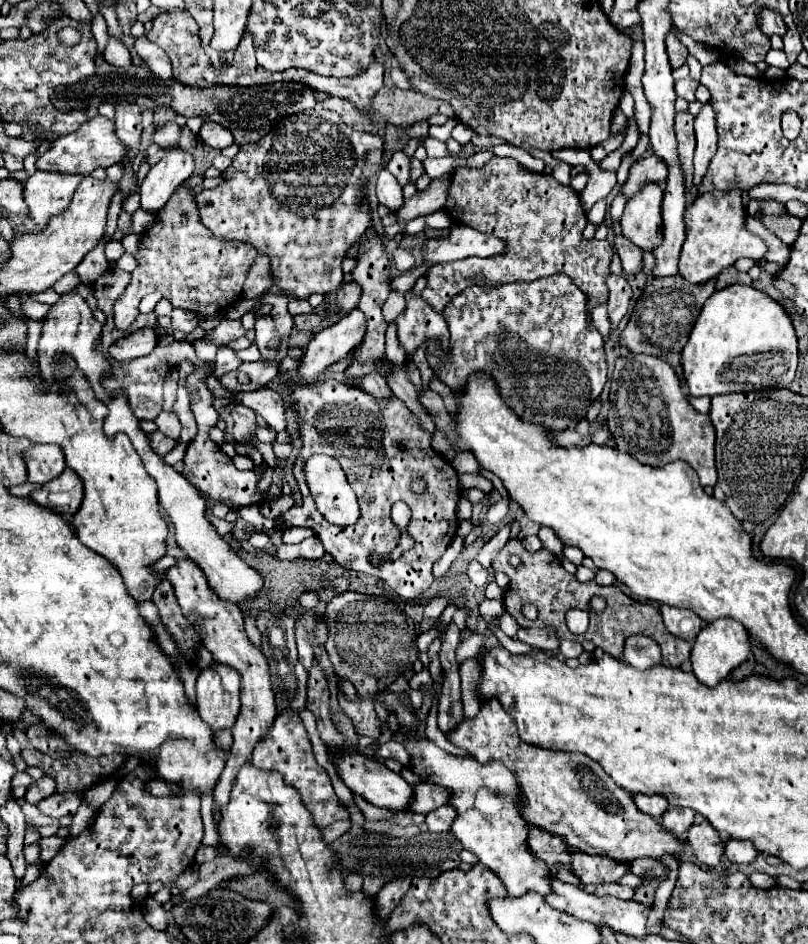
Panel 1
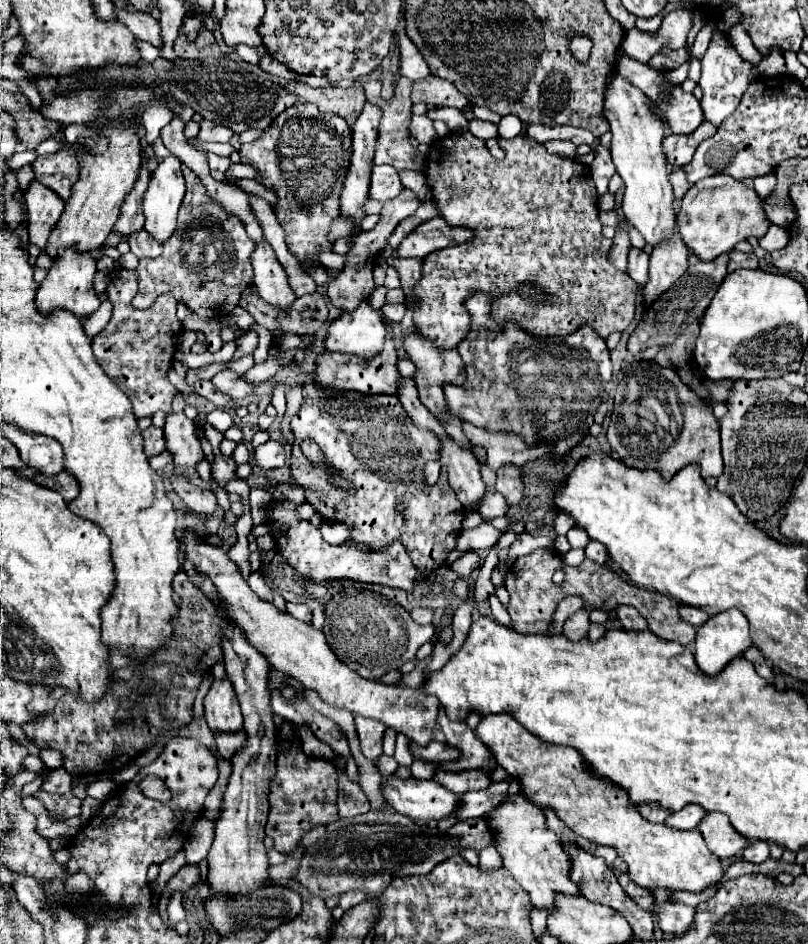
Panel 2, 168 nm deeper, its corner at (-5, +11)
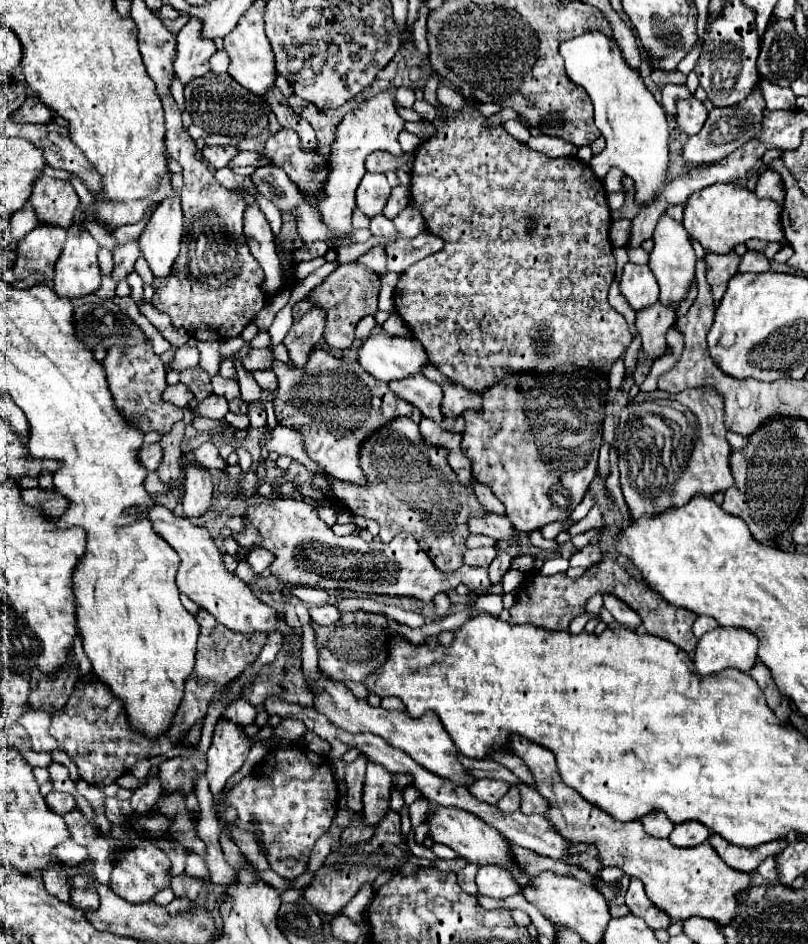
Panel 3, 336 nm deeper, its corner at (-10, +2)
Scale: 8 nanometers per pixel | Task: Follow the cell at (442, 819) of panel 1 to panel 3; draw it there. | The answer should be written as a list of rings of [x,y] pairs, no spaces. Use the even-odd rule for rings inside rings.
[[[511,787],[511,789],[507,791],[507,795],[499,801],[497,807],[499,807],[501,811],[507,811],[507,813],[517,811],[517,809],[519,809],[519,789],[517,789],[517,787]]]

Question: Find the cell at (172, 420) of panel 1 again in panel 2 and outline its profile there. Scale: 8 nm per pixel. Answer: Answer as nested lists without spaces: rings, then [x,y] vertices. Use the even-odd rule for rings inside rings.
[[[184,412],[170,414],[164,424],[166,450],[172,454],[174,464],[180,468],[196,468],[204,460],[200,442],[196,438],[194,422],[184,416]]]

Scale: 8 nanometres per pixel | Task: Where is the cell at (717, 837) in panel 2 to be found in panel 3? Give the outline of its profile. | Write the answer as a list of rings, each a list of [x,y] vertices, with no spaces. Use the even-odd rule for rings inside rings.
[[[711,835],[709,845],[717,851],[717,855],[733,869],[737,871],[755,871],[755,867],[769,855],[777,855],[787,847],[785,839],[779,839],[779,843],[765,843],[763,847],[753,847],[753,849],[743,849],[735,847],[733,843],[727,843],[721,835]]]

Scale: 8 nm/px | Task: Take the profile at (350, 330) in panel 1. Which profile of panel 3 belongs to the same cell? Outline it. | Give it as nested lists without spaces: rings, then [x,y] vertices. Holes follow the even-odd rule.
[[[379,331],[369,335],[357,349],[357,363],[379,381],[395,381],[413,373],[429,363],[423,345],[417,339],[389,337]]]

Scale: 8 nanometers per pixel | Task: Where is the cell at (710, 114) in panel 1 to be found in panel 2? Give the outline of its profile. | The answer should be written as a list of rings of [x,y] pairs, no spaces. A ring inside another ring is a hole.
[[[716,32],[712,36],[712,42],[710,42],[704,58],[702,58],[702,76],[700,76],[700,82],[698,82],[698,86],[704,92],[704,98],[702,98],[700,104],[702,104],[706,120],[720,126],[722,120],[728,118],[730,112],[736,110],[742,94],[746,92],[746,86],[750,86],[750,82],[754,82],[754,78],[760,78],[758,70],[734,50],[728,36]]]

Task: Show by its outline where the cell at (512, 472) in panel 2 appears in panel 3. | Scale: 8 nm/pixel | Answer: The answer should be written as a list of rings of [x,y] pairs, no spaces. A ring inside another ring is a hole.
[[[577,367],[575,371],[571,373],[559,373],[559,371],[553,371],[553,373],[541,373],[541,375],[533,375],[529,371],[521,371],[521,373],[513,373],[513,375],[505,375],[499,383],[493,383],[489,385],[485,391],[483,391],[483,407],[479,411],[463,411],[463,419],[465,419],[465,431],[463,431],[463,441],[461,441],[461,449],[463,453],[473,461],[473,475],[477,477],[479,483],[485,483],[491,487],[493,495],[505,505],[507,509],[507,517],[509,521],[529,533],[533,529],[541,529],[543,525],[551,523],[551,521],[561,521],[565,517],[571,515],[571,511],[581,503],[581,499],[585,497],[587,493],[587,487],[589,483],[593,481],[595,477],[595,471],[597,471],[597,455],[599,455],[599,447],[601,447],[601,419],[605,417],[605,395],[603,391],[609,391],[609,383],[607,383],[607,377],[601,375],[599,371],[595,369],[587,369],[587,367]]]

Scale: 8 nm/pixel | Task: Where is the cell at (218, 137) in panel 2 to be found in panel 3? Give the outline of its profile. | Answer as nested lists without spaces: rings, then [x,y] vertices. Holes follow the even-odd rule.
[[[211,145],[211,147],[203,147],[203,157],[205,157],[205,161],[209,161],[209,165],[213,169],[227,167],[235,153],[237,153],[237,147],[233,147],[233,145]]]

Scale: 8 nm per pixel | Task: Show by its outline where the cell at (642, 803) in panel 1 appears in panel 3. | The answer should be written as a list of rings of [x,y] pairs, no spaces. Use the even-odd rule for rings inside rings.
[[[647,815],[647,819],[641,819],[645,833],[653,837],[669,837],[669,831],[673,829],[673,823],[665,815]]]

